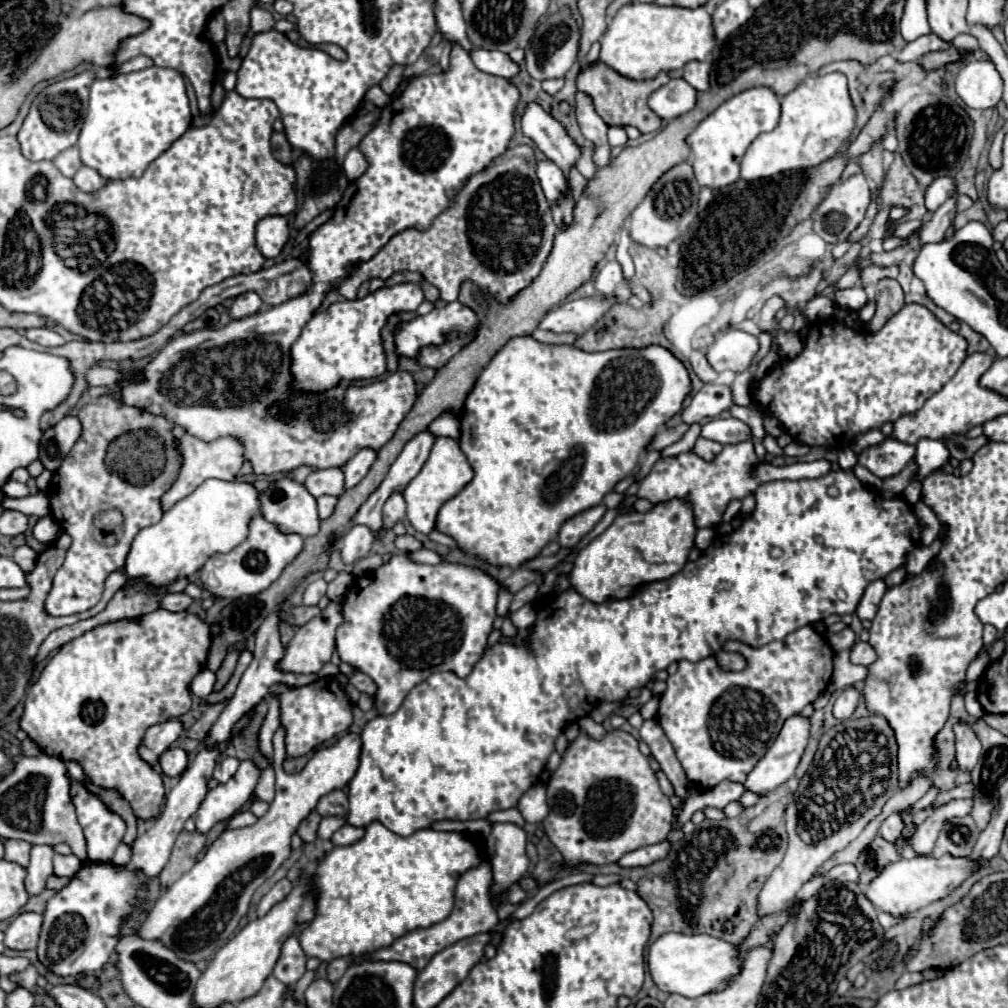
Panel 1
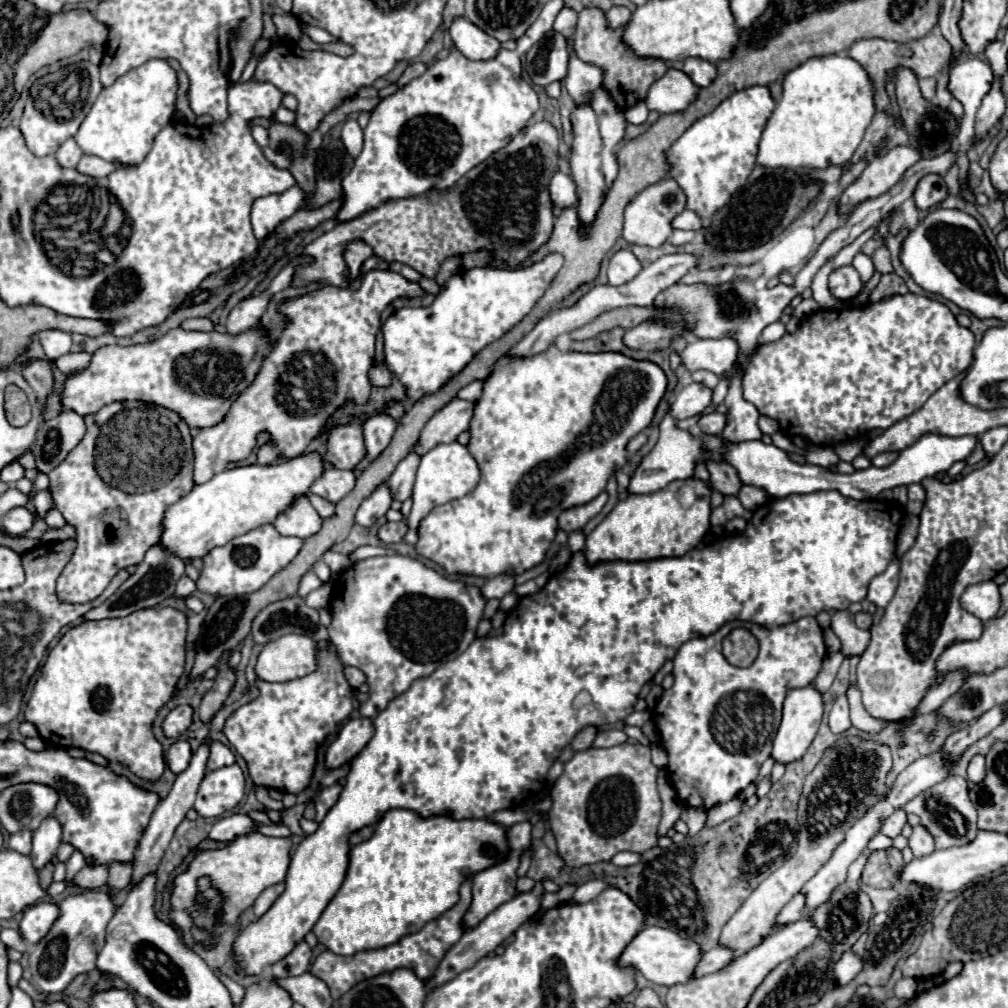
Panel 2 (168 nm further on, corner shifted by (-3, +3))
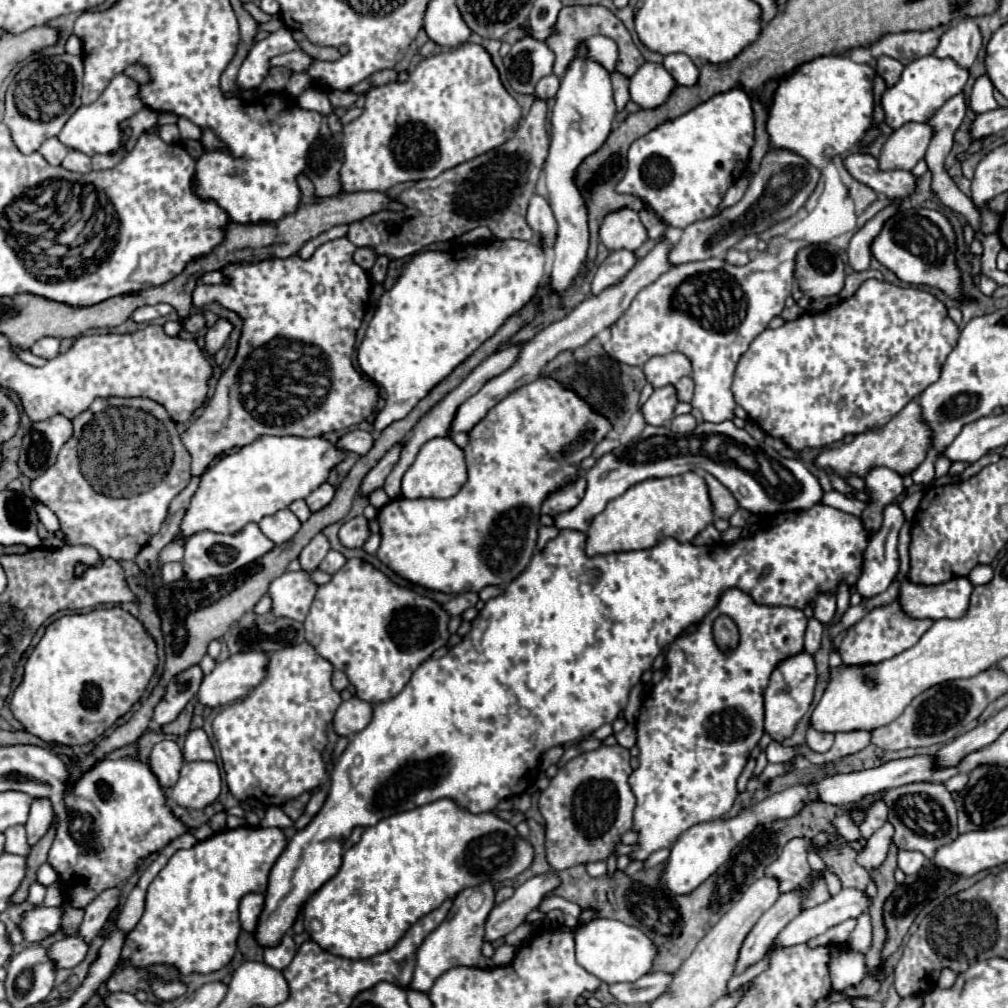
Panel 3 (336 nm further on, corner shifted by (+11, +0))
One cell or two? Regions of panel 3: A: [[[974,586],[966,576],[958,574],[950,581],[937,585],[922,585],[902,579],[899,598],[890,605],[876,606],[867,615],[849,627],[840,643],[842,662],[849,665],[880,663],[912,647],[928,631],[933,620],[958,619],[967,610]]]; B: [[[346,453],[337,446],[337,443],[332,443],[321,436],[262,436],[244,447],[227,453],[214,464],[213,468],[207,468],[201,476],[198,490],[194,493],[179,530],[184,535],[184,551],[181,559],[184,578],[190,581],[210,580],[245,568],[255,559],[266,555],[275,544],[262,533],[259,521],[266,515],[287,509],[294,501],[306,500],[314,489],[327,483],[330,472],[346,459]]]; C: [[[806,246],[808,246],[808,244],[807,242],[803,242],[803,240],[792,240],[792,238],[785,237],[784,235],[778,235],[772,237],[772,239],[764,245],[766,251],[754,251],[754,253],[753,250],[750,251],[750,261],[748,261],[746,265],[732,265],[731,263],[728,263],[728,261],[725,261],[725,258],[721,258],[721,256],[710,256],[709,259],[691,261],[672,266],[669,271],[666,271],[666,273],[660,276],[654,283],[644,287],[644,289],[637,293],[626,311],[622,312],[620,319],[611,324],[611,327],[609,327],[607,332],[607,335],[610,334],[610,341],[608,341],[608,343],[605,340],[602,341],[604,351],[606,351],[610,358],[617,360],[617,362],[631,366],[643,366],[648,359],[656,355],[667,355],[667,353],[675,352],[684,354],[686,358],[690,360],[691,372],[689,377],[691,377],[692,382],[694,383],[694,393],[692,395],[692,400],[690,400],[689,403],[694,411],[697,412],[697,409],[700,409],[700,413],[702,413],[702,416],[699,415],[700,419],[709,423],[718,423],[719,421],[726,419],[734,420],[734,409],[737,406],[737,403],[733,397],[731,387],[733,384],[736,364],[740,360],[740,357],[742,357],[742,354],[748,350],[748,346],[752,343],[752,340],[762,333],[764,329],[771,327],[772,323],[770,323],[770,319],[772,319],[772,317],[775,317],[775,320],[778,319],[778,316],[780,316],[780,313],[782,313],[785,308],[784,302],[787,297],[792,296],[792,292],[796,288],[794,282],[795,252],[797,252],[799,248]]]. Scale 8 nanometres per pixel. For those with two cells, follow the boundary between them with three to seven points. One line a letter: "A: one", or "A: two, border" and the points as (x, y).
A: two, border (898, 599), (898, 607), (908, 617), (929, 618), (932, 620)
B: two, border (258, 524), (250, 521), (241, 529), (230, 533), (197, 530), (184, 539)
C: one

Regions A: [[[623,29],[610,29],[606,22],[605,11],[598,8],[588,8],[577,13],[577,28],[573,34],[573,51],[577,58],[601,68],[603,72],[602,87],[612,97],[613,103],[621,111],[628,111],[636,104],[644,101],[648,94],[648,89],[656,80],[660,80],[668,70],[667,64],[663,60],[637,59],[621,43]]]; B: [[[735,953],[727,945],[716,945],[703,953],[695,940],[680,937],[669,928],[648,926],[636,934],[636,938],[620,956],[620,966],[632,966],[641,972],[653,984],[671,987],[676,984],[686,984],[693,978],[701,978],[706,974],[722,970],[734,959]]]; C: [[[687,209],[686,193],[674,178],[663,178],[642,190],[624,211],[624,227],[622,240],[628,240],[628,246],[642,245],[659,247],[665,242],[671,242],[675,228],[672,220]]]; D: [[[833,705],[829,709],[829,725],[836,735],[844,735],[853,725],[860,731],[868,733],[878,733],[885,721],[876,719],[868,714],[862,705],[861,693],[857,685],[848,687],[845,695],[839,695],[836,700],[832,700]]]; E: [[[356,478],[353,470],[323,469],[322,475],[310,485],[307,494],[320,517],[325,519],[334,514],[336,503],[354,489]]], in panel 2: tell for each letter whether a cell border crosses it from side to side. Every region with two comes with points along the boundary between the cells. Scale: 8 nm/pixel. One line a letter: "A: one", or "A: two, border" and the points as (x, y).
A: one
B: two, border (703, 953), (694, 970), (693, 977)
C: one
D: two, border (846, 694), (849, 709), (851, 724)
E: two, border (309, 493), (315, 493), (335, 503)

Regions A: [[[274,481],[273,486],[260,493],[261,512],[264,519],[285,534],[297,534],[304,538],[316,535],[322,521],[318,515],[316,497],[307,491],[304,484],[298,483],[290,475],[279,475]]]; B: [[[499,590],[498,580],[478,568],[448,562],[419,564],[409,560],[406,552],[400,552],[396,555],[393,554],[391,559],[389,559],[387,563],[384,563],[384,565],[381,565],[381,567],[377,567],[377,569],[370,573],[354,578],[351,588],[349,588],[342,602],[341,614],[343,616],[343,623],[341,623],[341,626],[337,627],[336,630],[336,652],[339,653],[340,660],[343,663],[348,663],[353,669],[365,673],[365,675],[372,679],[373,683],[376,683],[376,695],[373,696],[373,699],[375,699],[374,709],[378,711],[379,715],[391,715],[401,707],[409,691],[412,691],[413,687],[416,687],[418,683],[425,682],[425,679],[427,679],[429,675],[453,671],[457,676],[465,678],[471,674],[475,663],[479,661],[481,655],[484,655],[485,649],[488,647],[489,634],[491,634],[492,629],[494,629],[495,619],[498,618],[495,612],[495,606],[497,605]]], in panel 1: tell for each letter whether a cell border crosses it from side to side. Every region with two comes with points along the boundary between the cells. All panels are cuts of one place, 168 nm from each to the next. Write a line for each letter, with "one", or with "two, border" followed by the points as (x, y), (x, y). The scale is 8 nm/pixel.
A: one
B: one

